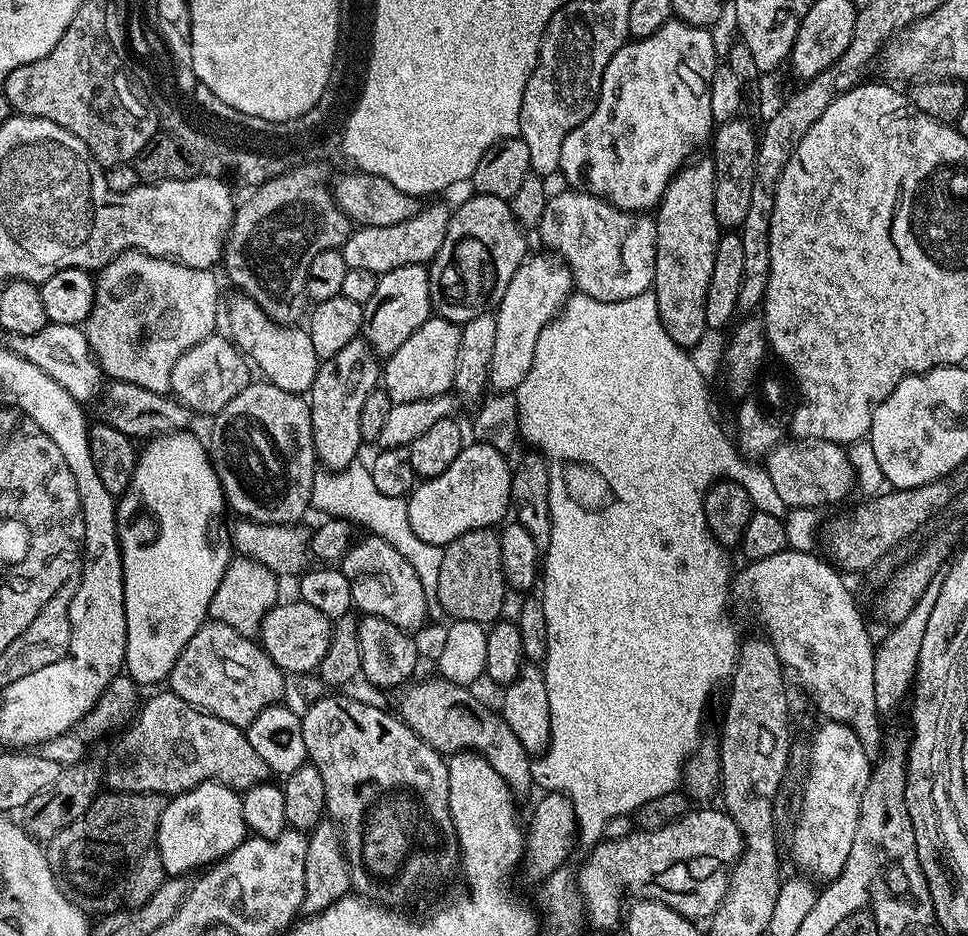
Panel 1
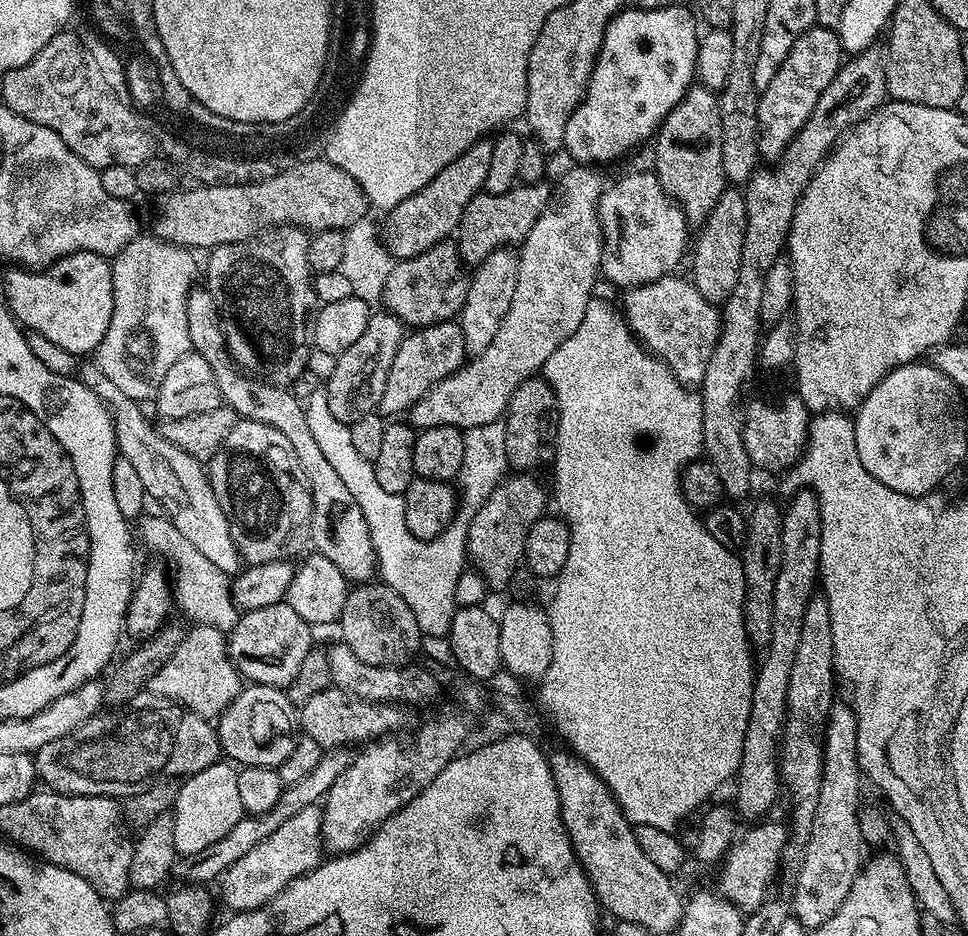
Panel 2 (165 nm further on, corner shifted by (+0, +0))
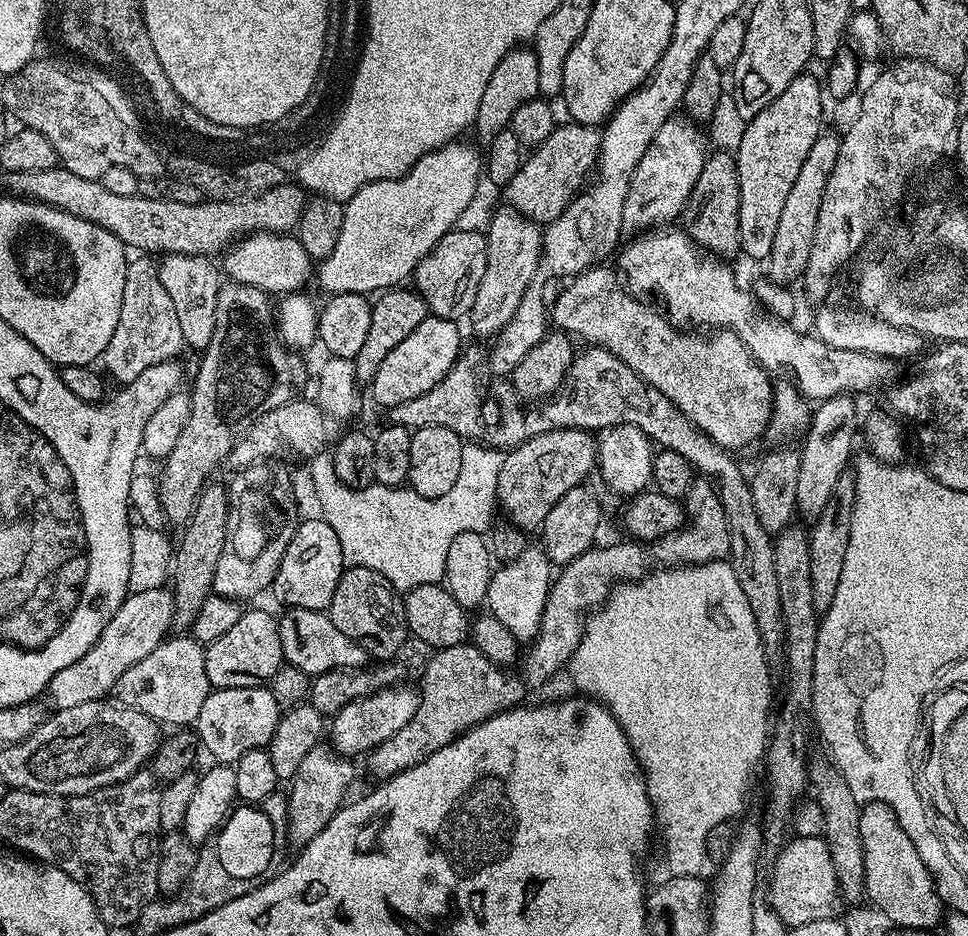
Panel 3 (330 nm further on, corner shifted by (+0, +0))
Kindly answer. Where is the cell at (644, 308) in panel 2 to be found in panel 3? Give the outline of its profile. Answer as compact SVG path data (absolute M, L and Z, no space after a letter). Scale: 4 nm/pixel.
M593 266L584 269L583 272L571 277L567 281L568 284L556 296L556 301L551 301L550 304L550 320L559 331L575 338L577 341L585 340L583 343L588 346L597 348L605 348L610 350L610 354L614 354L618 358L622 358L622 362L626 362L626 366L630 366L630 370L634 370L634 374L641 376L646 382L650 382L650 386L654 386L658 390L662 390L662 394L666 394L666 398L670 398L670 402L674 402L674 406L678 406L678 410L682 410L682 414L686 414L686 418L690 418L696 423L699 428L714 442L718 442L718 446L729 450L737 450L736 448L744 448L747 444L752 444L755 440L759 441L763 437L765 430L768 429L768 424L772 421L772 394L774 391L774 380L770 373L758 363L752 356L750 349L744 345L744 341L731 330L716 330L712 336L691 336L691 331L681 331L677 325L673 324L668 319L663 311L655 312L648 304L643 304L643 299L637 298L627 287L622 283L621 277L615 271L612 272L608 268L599 268Z

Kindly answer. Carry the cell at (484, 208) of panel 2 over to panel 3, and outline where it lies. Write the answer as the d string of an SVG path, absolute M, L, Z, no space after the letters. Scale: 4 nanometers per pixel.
M567 123L557 126L550 138L537 146L525 159L518 174L514 174L514 178L502 188L504 200L508 203L505 205L511 211L521 212L527 220L541 226L551 224L568 209L568 203L575 200L585 187L600 158L601 129L591 124Z

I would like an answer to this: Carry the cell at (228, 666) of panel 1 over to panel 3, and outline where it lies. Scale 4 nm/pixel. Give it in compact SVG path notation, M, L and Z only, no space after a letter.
M176 634L165 639L163 644L146 654L142 662L134 662L134 666L122 674L114 689L115 695L120 695L117 696L119 703L146 714L161 726L195 725L198 710L202 710L202 702L206 702L210 691L204 649L205 645L188 634Z

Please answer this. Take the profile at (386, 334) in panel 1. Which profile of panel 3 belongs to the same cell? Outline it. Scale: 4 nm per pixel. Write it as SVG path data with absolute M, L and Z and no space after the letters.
M463 228L447 232L436 243L434 250L430 250L430 254L418 262L414 273L415 291L426 302L429 313L457 322L463 321L463 316L465 319L471 313L474 294L478 294L482 274L486 274L487 235L483 231L471 232Z

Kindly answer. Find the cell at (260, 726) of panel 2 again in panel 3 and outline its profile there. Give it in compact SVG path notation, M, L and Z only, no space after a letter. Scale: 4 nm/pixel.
M271 687L217 688L209 691L206 702L202 702L194 731L203 751L205 748L213 756L213 761L235 765L242 754L250 754L250 750L259 748L267 749L270 738L274 738L281 711Z

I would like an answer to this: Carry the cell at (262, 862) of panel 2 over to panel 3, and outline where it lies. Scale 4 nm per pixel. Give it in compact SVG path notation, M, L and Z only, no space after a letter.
M318 746L306 754L302 766L298 766L296 775L290 781L292 793L287 793L288 801L288 839L293 845L303 846L310 843L334 818L334 814L345 803L344 795L356 776L356 768L351 759L341 756L328 746Z

